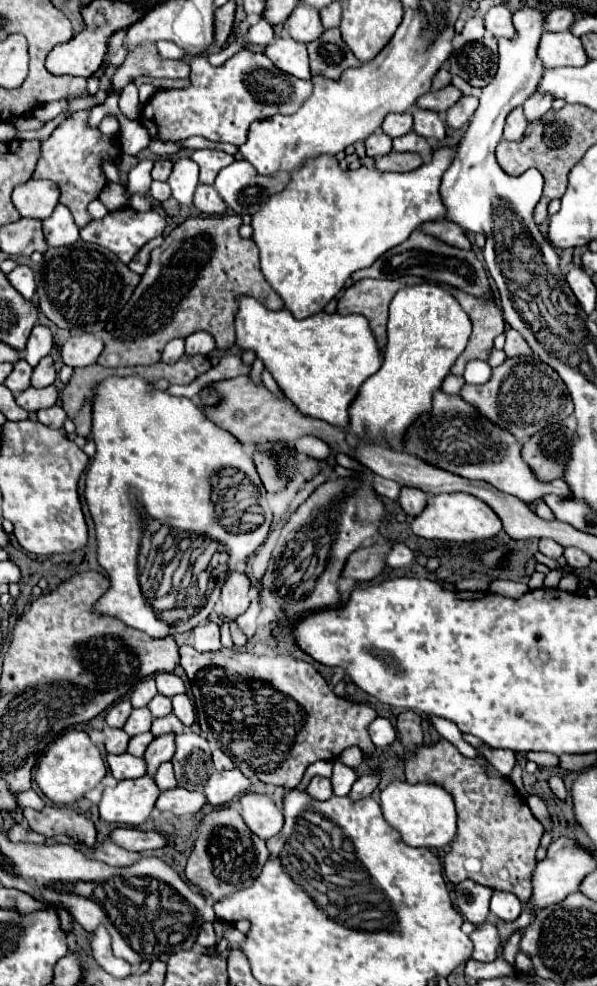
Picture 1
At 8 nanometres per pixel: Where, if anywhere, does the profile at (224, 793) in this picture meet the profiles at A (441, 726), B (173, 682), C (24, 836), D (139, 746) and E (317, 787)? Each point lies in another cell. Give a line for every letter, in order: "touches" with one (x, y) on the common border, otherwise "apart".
A: apart
B: apart
C: apart
D: apart
E: apart

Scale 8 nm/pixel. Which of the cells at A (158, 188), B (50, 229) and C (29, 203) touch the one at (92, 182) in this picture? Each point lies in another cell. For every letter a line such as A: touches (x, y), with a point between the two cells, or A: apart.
A: apart
B: touches (70, 212)
C: touches (52, 181)

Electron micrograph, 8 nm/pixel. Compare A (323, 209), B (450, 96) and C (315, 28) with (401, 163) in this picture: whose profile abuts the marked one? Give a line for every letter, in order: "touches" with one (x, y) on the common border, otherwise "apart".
A: touches (399, 171)
B: apart
C: apart

